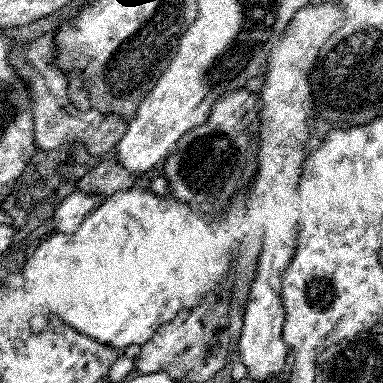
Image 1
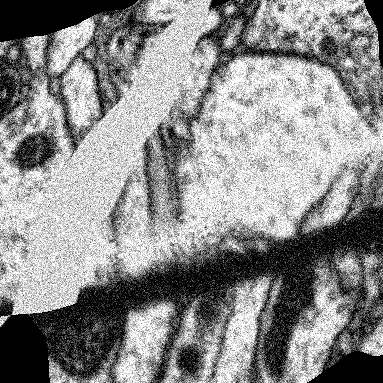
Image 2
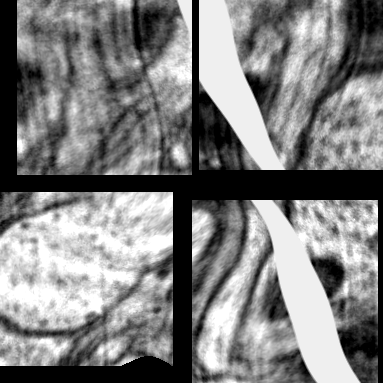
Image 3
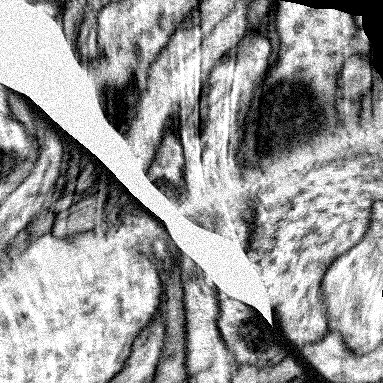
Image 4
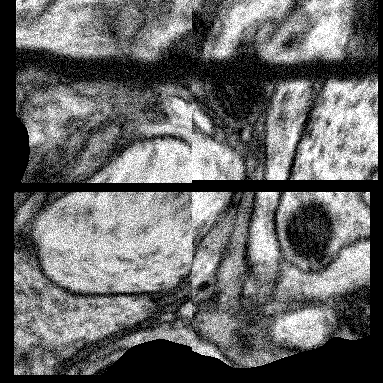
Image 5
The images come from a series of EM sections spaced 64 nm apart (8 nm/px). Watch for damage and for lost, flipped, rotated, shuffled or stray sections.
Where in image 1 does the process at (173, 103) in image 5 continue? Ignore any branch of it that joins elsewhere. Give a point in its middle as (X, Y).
(67, 218)

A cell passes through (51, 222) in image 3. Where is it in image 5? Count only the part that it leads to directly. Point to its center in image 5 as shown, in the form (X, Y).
(138, 245)

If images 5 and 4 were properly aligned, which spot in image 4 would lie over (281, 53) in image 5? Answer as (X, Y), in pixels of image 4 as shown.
(192, 136)

